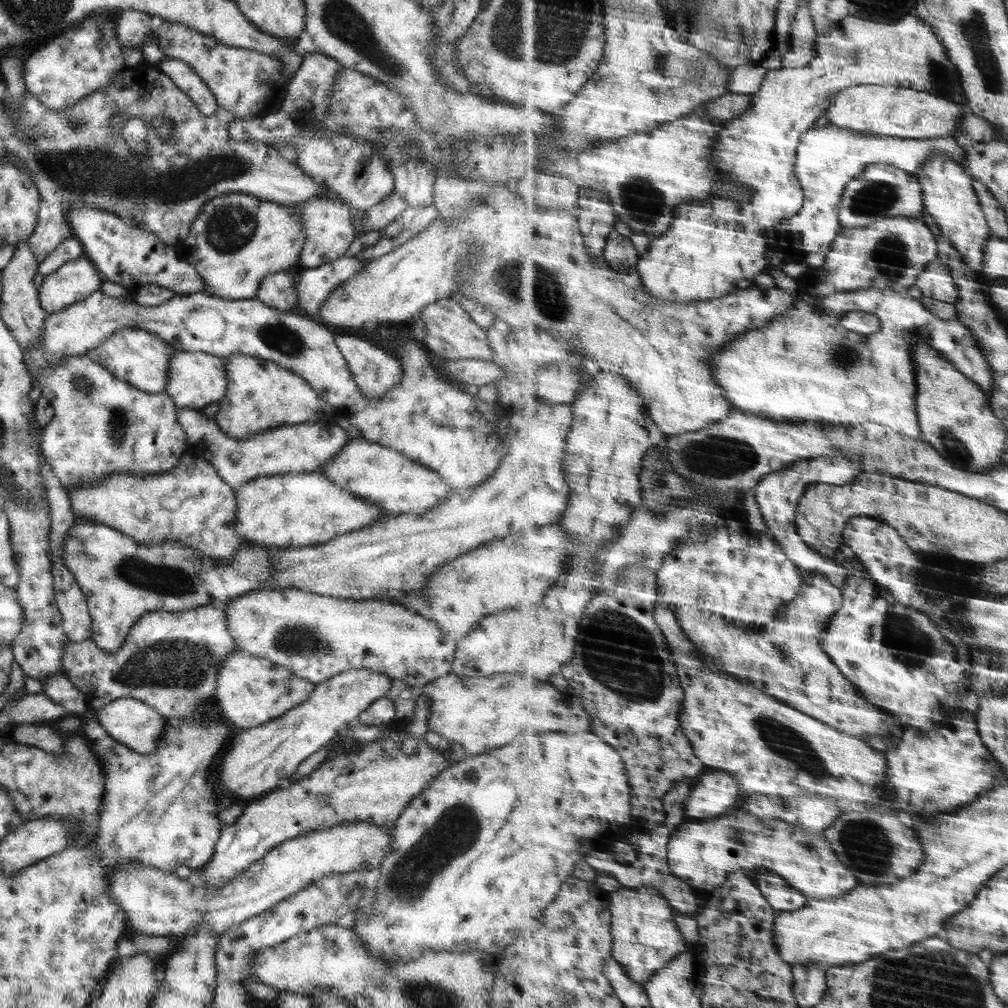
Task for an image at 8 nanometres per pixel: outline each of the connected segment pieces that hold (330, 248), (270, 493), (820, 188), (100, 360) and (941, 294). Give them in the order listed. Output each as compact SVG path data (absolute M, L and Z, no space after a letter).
M314 195L302 203L302 208L294 206L293 210L298 213L300 224L306 234L299 258L299 263L302 266L319 267L346 254L355 234L350 209L343 201L328 197L328 195L320 195L320 197Z
M321 471L258 477L243 484L235 492L235 498L234 530L244 540L267 547L321 545L338 535L368 527L386 515L382 508L332 484Z
M824 125L806 132L798 149L797 174L805 188L805 207L794 218L784 219L773 232L773 248L782 249L789 258L806 260L807 255L816 252L830 252L837 242L838 235L844 231L841 219L841 208L845 192L850 182L861 175L871 164L892 164L904 170L917 173L934 159L934 155L946 155L960 164L966 164L966 148L962 148L958 138L953 136L934 139L898 138L890 136L874 136L852 132L850 128Z
M123 329L114 332L108 339L89 350L85 355L93 362L106 368L116 378L134 385L138 390L150 394L165 392L169 363L174 355L174 348L170 348L165 341L160 340L145 329Z
M939 258L929 264L926 272L918 279L917 285L923 295L955 305L959 302L960 288L958 282L954 280L952 268Z

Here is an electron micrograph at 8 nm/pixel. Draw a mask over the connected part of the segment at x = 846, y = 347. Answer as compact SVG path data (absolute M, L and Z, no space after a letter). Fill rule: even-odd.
M862 289L836 293L822 297L817 302L802 302L787 316L780 316L768 328L750 330L741 334L737 340L726 344L711 360L711 368L726 392L726 398L734 404L734 411L750 412L774 420L794 420L794 422L816 421L836 423L850 427L856 423L875 422L892 427L909 436L923 436L921 417L918 414L918 379L914 357L914 347L928 339L953 361L968 377L976 380L986 393L994 396L997 392L997 381L993 369L985 358L982 343L965 322L943 320L935 316L921 302L909 296L907 292L894 290ZM821 305L823 314L817 312ZM866 311L881 318L882 331L864 336L861 333L847 330L841 321L850 312Z

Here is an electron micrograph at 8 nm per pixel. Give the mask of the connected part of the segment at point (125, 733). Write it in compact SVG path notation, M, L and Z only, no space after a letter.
M117 698L106 706L95 709L94 718L98 720L98 724L104 728L108 736L111 736L112 740L140 754L150 754L156 751L158 739L162 738L164 727L166 727L166 721L154 708L134 698Z

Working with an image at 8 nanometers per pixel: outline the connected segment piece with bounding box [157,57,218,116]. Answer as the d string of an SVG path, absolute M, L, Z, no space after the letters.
M165 57L157 63L157 67L174 81L174 85L194 102L203 115L210 116L218 109L214 94L188 64L172 57Z

